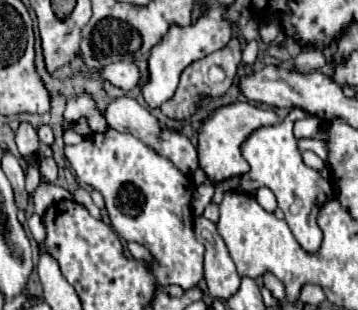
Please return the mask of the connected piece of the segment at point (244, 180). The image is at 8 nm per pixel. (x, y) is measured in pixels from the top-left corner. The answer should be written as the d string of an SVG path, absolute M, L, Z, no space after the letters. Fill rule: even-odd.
M288 113L288 117L280 125L272 127L260 127L256 129L242 145L242 151L246 151L246 161L250 163L250 173L240 177L240 189L252 189L252 187L268 187L276 199L278 207L284 211L286 223L290 225L292 235L302 245L304 251L314 253L318 251L322 243L322 231L316 223L316 215L320 207L332 197L332 185L328 179L324 179L318 171L304 165L302 155L296 147L292 125L296 121L294 113ZM294 205L294 215L290 213L290 207Z

